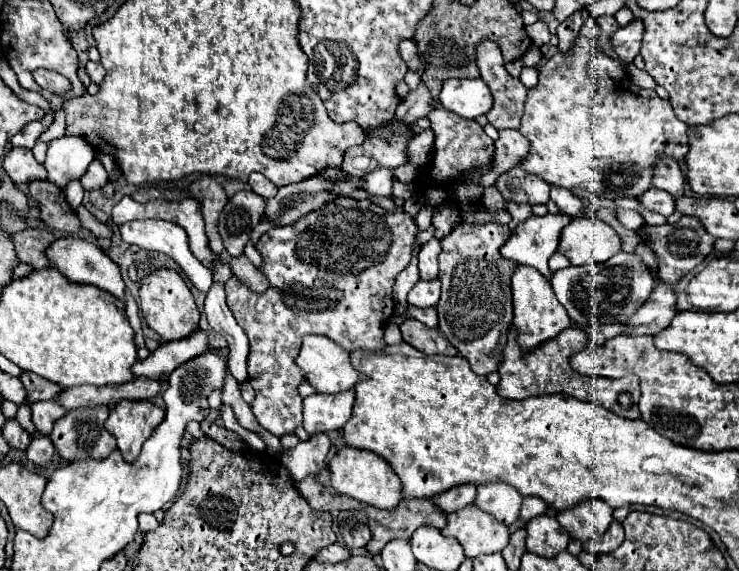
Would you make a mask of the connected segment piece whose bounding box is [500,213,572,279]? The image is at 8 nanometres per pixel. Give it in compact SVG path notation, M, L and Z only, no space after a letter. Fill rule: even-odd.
M546 213L544 217L532 215L512 231L512 237L502 245L500 253L506 259L538 269L546 279L550 279L552 271L549 269L548 259L558 247L560 231L570 221L572 219L564 213Z

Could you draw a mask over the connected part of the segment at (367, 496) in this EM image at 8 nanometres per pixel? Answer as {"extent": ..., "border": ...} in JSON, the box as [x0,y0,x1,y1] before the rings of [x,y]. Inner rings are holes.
{"extent":[328,445,402,509],"border":[[[346,445],[330,459],[328,469],[330,469],[330,485],[338,495],[352,497],[360,503],[378,509],[394,509],[402,499],[402,481],[398,479],[394,469],[386,463],[386,459],[370,451],[360,451]]]}

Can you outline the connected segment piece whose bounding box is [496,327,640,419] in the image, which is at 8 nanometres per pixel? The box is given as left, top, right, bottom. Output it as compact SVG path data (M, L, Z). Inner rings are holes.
M568 327L554 339L542 343L530 353L522 353L516 343L516 331L510 329L508 343L504 351L504 361L500 363L500 383L496 387L498 395L504 399L526 399L534 395L552 395L552 393L564 393L576 399L586 399L592 403L598 403L600 407L624 417L624 419L640 419L640 385L636 375L628 375L624 379L592 379L586 375L578 375L570 367L570 357L578 351L584 351L590 347L590 337L584 329Z

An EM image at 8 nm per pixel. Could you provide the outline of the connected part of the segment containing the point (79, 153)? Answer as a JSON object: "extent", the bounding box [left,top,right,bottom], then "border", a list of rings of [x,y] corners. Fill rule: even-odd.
{"extent":[44,135,94,187],"border":[[[64,135],[50,141],[44,167],[48,171],[48,181],[66,187],[70,181],[80,179],[94,159],[90,145],[78,135]]]}

